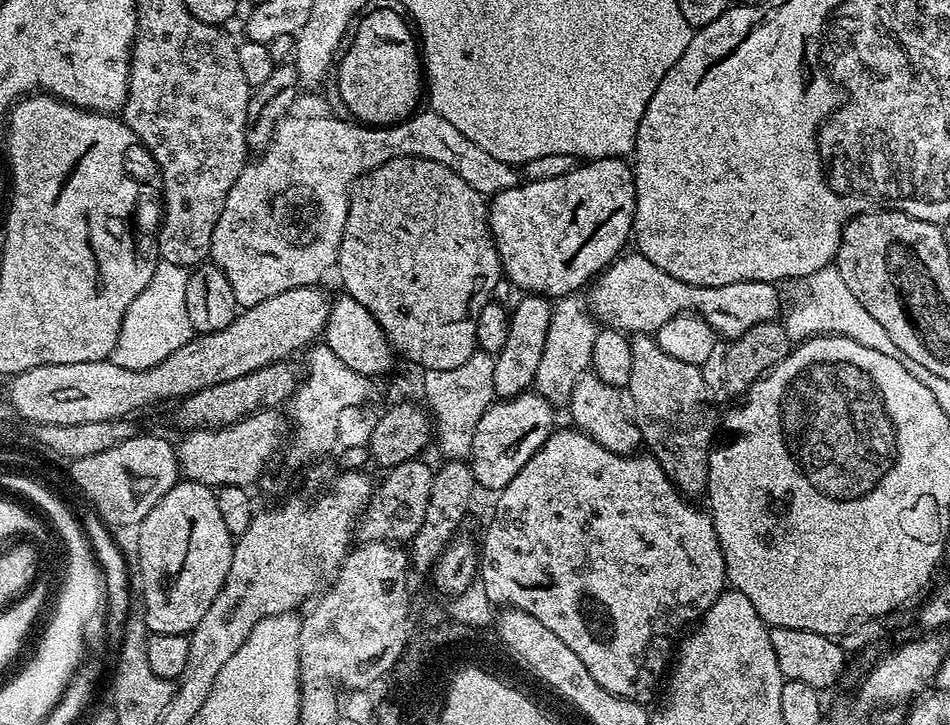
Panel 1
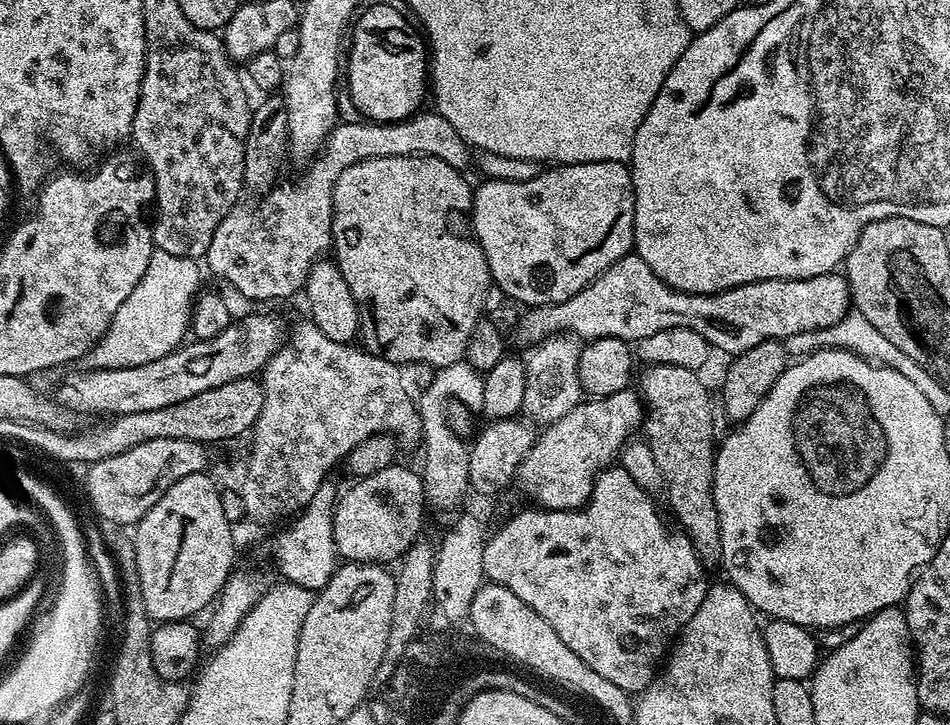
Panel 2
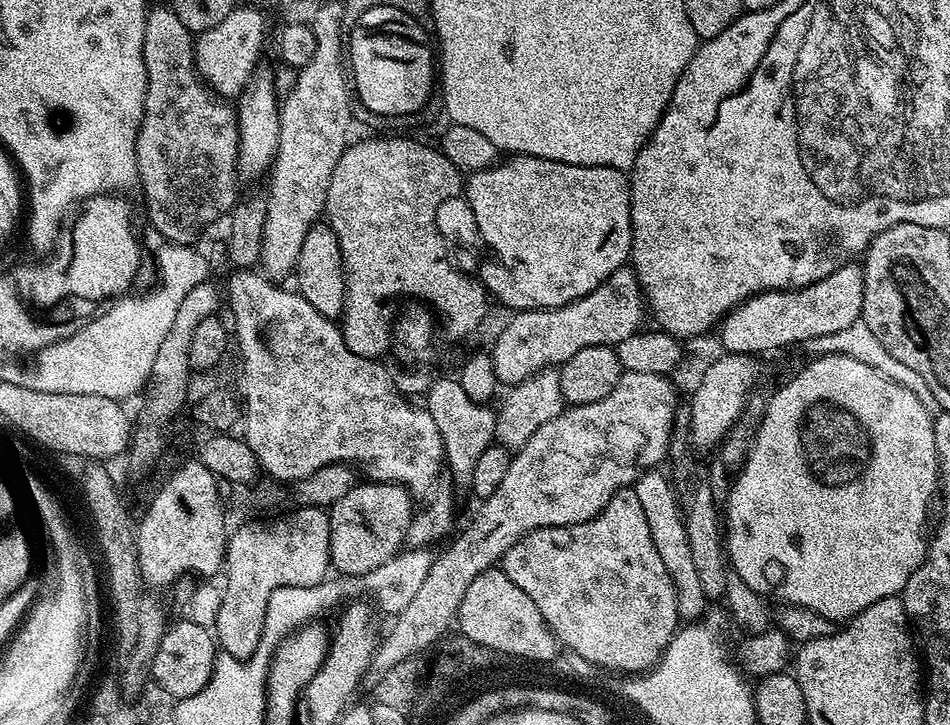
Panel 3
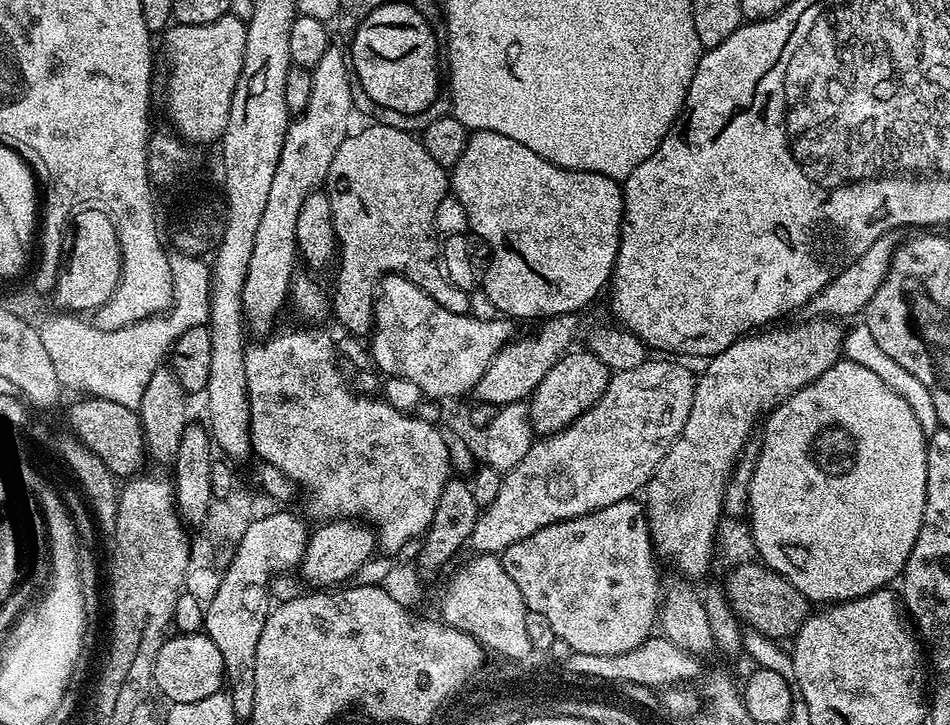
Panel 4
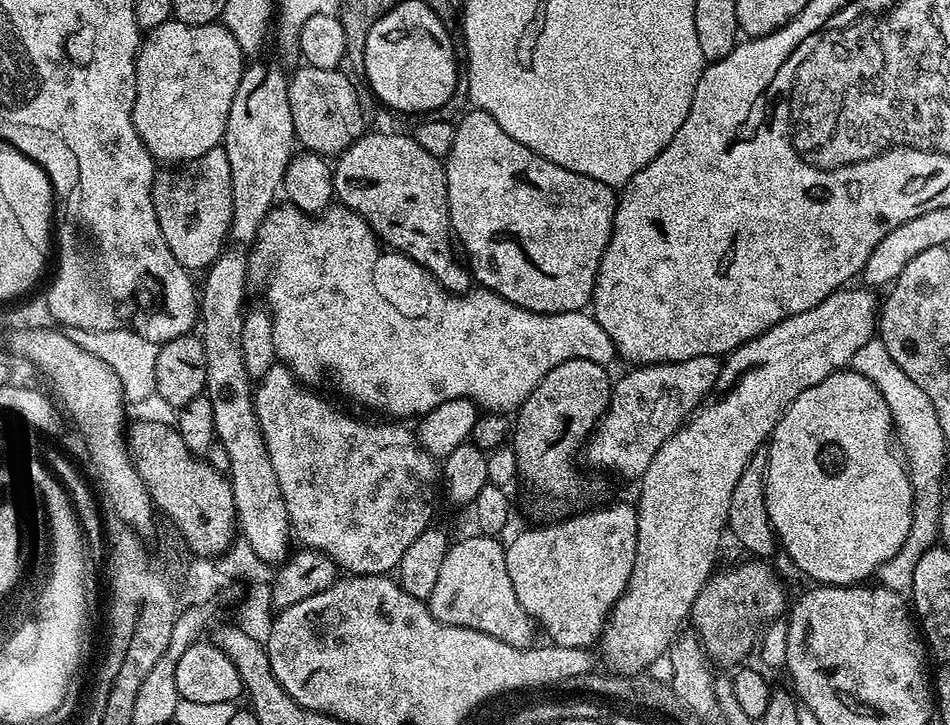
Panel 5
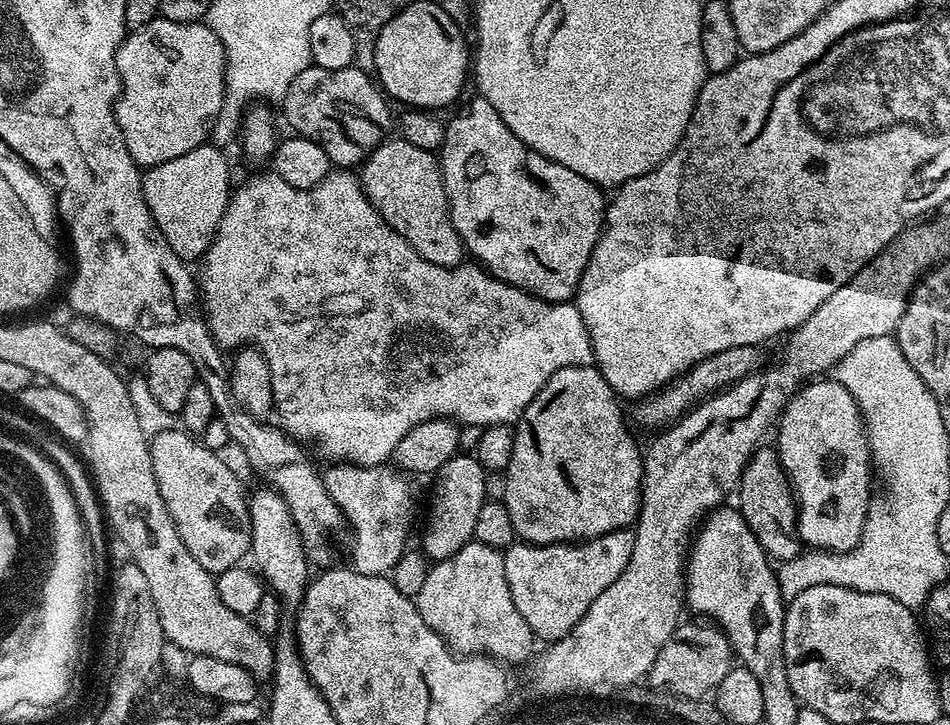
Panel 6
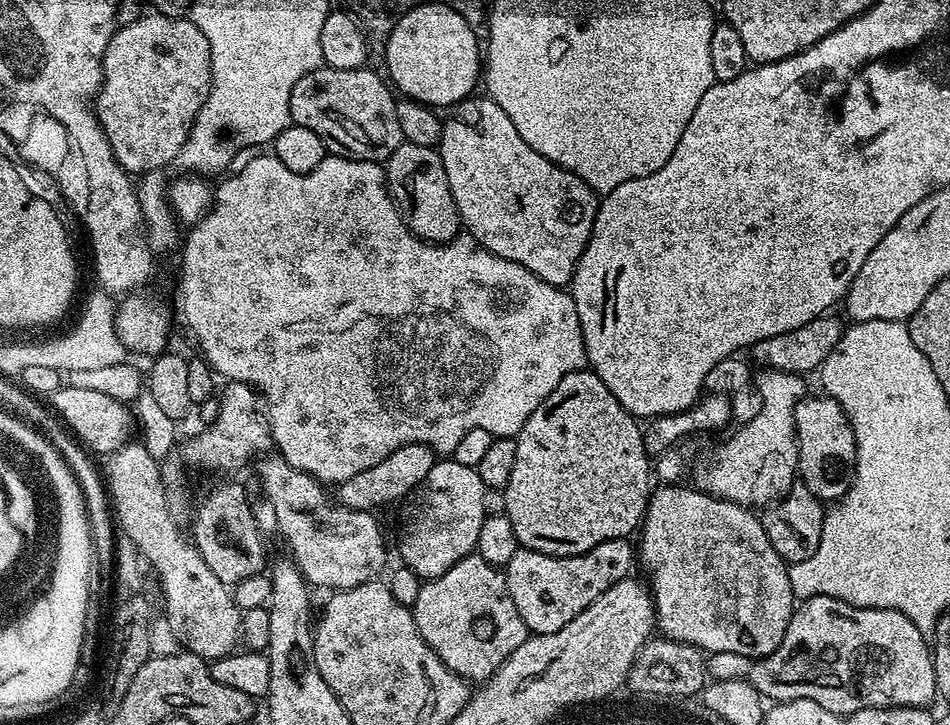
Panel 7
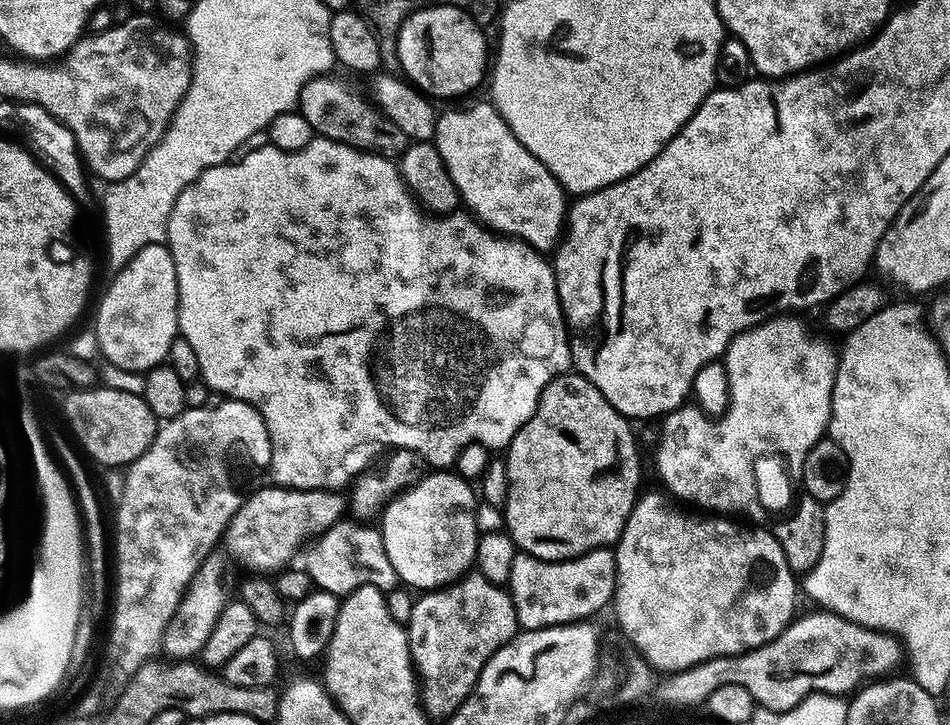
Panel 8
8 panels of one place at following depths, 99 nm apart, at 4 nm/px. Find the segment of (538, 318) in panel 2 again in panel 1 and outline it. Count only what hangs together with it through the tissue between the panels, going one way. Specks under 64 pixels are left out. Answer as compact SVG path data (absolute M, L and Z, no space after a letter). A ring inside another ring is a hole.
M628 252L617 257L595 279L591 285L593 288L590 298L588 297L588 309L599 323L625 334L654 334L670 318L693 311L703 316L711 328L716 330L723 339L726 337L726 340L733 340L744 336L754 326L776 320L781 315L780 292L774 285L775 283L766 280L747 280L746 282L727 283L726 286L696 287L674 278L639 252L633 252L633 254Z

